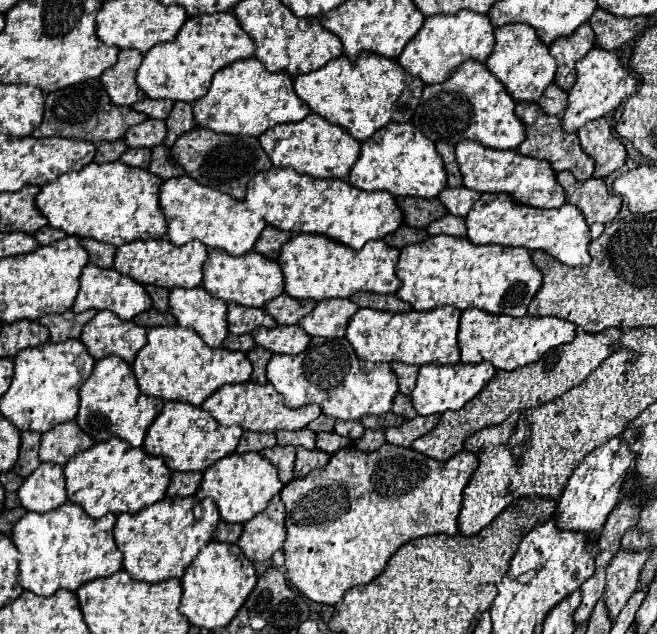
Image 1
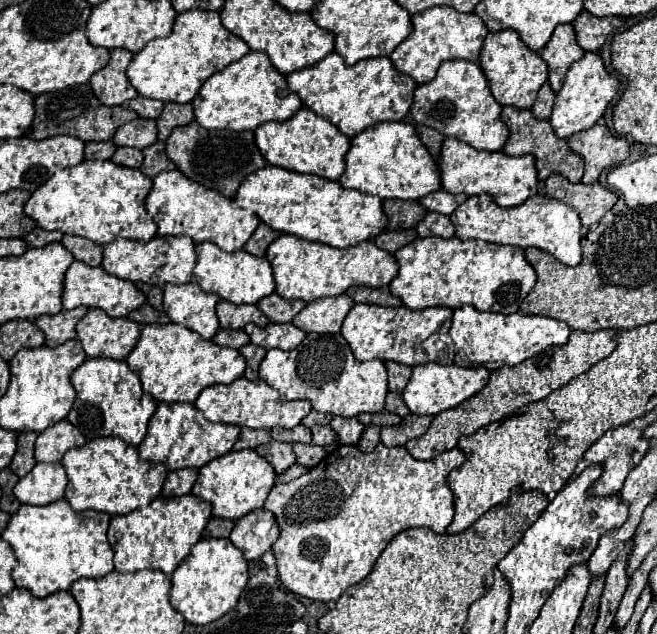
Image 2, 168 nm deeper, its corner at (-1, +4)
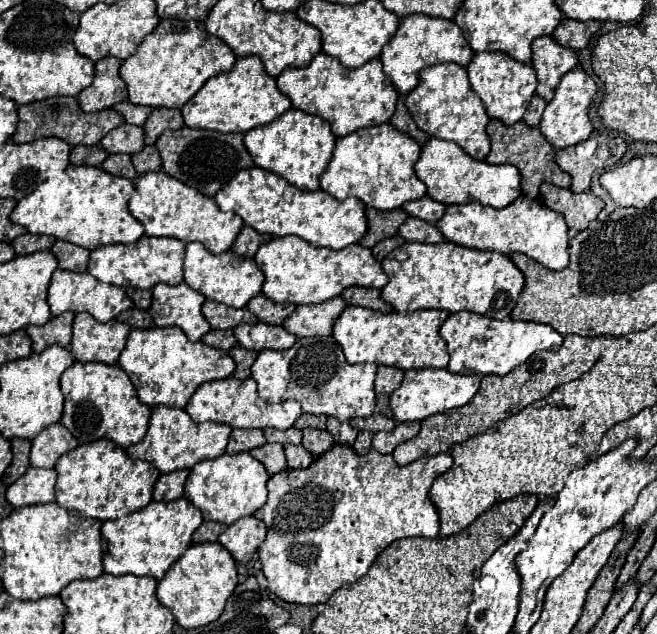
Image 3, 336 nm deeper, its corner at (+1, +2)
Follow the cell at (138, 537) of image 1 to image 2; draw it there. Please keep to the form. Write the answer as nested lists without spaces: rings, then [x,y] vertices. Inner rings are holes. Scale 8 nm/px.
[[[194,494],[178,498],[158,496],[144,508],[138,508],[124,516],[114,516],[108,528],[108,542],[114,550],[114,568],[118,572],[138,572],[152,568],[170,576],[174,568],[190,554],[192,546],[200,540],[200,534],[210,516],[210,504]]]

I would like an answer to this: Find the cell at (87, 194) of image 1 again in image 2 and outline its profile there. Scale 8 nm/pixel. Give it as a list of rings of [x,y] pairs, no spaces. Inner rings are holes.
[[[84,160],[78,166],[56,170],[32,192],[24,204],[24,212],[40,228],[82,236],[96,244],[110,244],[116,238],[148,242],[156,236],[156,224],[144,212],[144,200],[150,188],[152,180],[140,170],[122,168],[110,160]]]

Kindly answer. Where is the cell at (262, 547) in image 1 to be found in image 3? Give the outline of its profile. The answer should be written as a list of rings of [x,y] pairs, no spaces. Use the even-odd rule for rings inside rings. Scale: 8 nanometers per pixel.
[[[244,516],[236,520],[218,538],[218,542],[226,546],[226,550],[240,564],[250,562],[264,540],[266,540],[266,524],[254,516]]]

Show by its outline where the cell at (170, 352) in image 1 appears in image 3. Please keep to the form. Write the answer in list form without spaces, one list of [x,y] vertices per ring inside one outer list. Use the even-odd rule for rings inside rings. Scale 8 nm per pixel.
[[[176,326],[150,328],[150,330],[132,330],[126,342],[126,348],[120,354],[118,366],[130,376],[140,402],[146,406],[176,406],[184,408],[196,388],[210,380],[230,378],[236,364],[224,350],[204,346],[204,342],[190,342],[184,330]]]

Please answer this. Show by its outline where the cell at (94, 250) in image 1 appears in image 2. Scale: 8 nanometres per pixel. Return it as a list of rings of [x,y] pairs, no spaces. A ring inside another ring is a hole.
[[[64,234],[62,246],[66,246],[66,250],[70,250],[74,260],[78,260],[78,262],[84,262],[88,266],[100,266],[100,262],[102,262],[102,246],[86,240],[86,238]]]

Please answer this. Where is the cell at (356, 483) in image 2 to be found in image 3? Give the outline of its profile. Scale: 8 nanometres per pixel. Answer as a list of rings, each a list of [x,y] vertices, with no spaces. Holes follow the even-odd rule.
[[[336,444],[304,470],[284,470],[274,474],[268,480],[266,504],[254,514],[268,528],[268,536],[264,546],[258,548],[258,554],[270,592],[284,602],[308,606],[322,604],[340,586],[362,578],[376,556],[394,540],[408,536],[436,538],[440,532],[440,516],[430,500],[430,488],[440,474],[452,468],[452,464],[454,460],[448,452],[424,456],[412,464],[398,466],[390,454],[380,454],[374,448],[360,456],[352,448]]]

